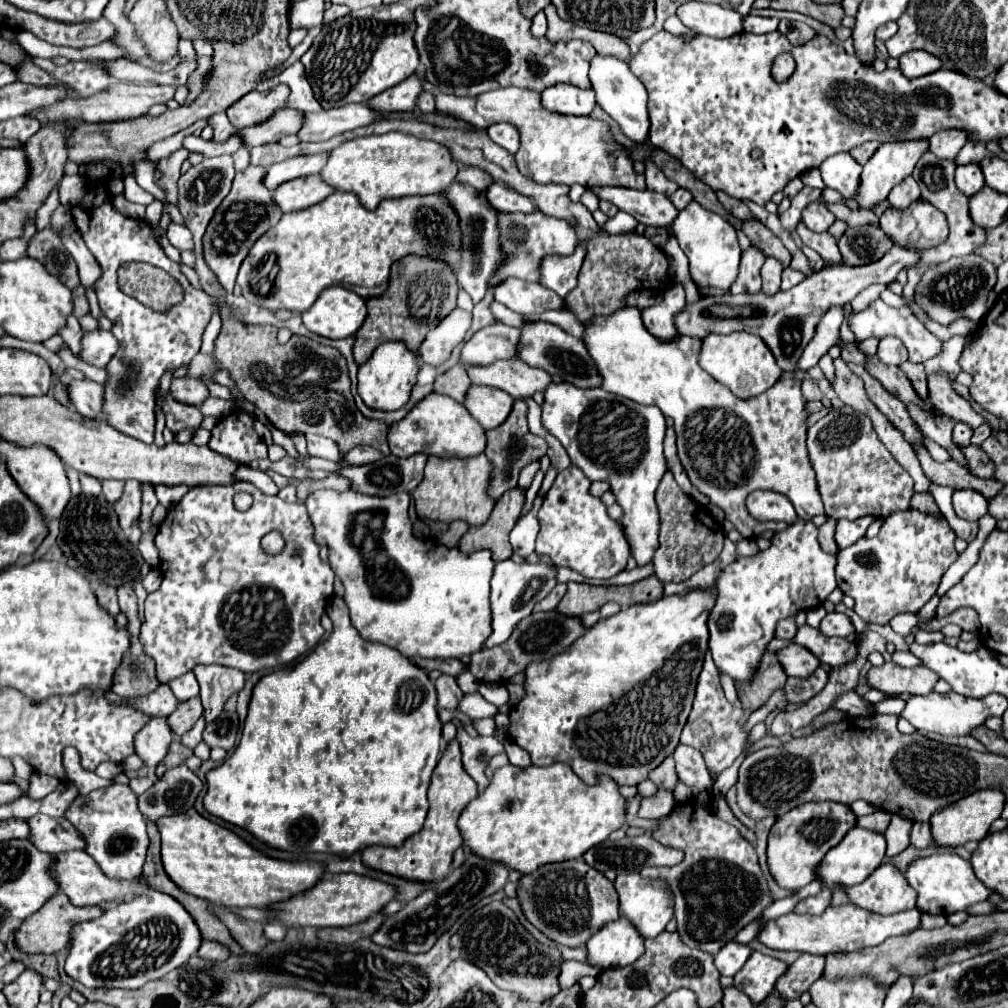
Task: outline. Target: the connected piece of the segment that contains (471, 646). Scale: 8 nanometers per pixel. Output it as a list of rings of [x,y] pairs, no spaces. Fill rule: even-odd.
[[[316,490],[304,504],[316,528],[316,542],[324,542],[330,550],[330,566],[346,588],[344,600],[352,624],[364,640],[386,644],[408,658],[458,658],[480,650],[480,644],[490,632],[490,578],[494,570],[490,552],[480,550],[464,556],[458,548],[446,548],[432,540],[418,540],[412,534],[412,522],[408,518],[408,492],[378,498],[360,496],[352,490]],[[364,514],[370,518],[368,522],[364,522]]]

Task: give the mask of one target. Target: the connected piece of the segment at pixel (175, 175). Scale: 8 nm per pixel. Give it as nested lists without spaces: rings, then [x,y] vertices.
[[[178,150],[174,152],[170,158],[164,158],[164,160],[158,160],[160,164],[160,170],[164,172],[164,186],[166,186],[166,196],[168,200],[178,206],[178,178],[180,178],[180,166],[182,162],[188,158],[188,150]]]

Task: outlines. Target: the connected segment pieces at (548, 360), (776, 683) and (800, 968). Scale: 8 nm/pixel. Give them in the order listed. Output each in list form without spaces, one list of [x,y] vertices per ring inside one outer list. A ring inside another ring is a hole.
[[[530,322],[522,326],[522,342],[518,348],[518,358],[524,360],[528,366],[544,368],[548,374],[558,374],[566,382],[578,386],[578,388],[600,388],[602,376],[588,354],[582,340],[574,338],[572,334],[564,332],[562,328],[548,324],[548,322]]]
[[[774,652],[764,654],[756,674],[744,684],[742,682],[736,684],[742,708],[748,712],[758,710],[772,696],[774,690],[784,686],[784,682],[786,682],[786,674],[784,670],[780,670],[780,662],[776,660]]]
[[[804,956],[788,966],[788,970],[776,980],[776,992],[782,1000],[794,1000],[800,998],[802,992],[810,988],[812,982],[816,982],[824,972],[824,956]]]

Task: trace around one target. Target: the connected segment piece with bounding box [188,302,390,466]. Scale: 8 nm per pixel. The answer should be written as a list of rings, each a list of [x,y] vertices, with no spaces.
[[[220,304],[220,312],[222,312],[222,332],[216,338],[216,348],[214,348],[214,360],[198,354],[188,368],[188,376],[192,378],[200,378],[202,374],[206,376],[206,380],[210,380],[210,374],[214,372],[214,364],[220,364],[222,368],[230,370],[232,378],[236,380],[240,392],[246,396],[248,402],[252,402],[256,408],[260,408],[266,418],[274,424],[274,426],[287,435],[292,434],[318,434],[318,436],[326,436],[330,440],[334,440],[338,444],[340,450],[340,458],[344,458],[348,464],[370,464],[382,458],[382,454],[390,454],[388,450],[388,442],[386,442],[386,434],[388,434],[388,426],[384,422],[378,420],[366,420],[356,404],[354,398],[350,394],[350,378],[348,378],[348,368],[346,368],[346,358],[330,346],[318,344],[306,336],[292,336],[286,344],[278,344],[276,340],[276,326],[270,324],[246,324],[240,318],[234,316],[232,308],[228,304]]]

